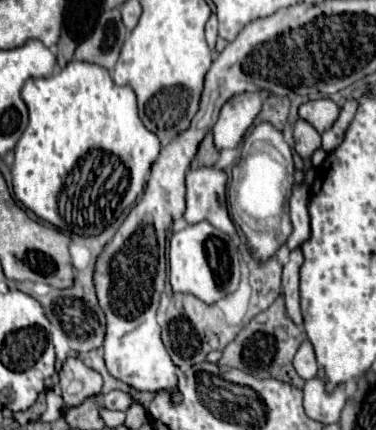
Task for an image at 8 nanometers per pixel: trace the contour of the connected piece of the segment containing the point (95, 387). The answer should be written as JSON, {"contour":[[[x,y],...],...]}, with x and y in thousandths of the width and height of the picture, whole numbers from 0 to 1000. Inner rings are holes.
{"contour":[[[181,830],[160,858],[160,900],[176,947],[202,947],[223,928],[266,919],[271,877],[250,858],[229,853],[218,835]]]}

